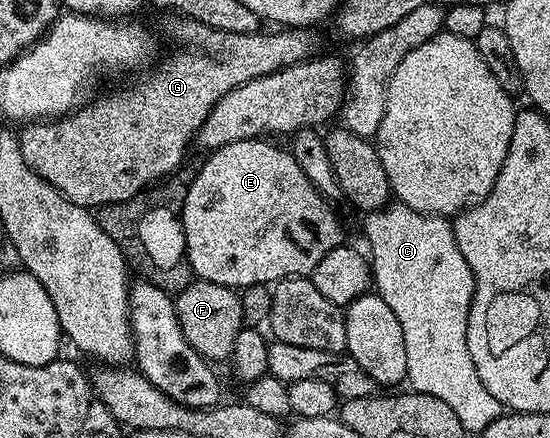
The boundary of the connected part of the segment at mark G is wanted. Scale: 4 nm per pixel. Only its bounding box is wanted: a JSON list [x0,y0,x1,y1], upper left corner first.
[17,16,319,208]

